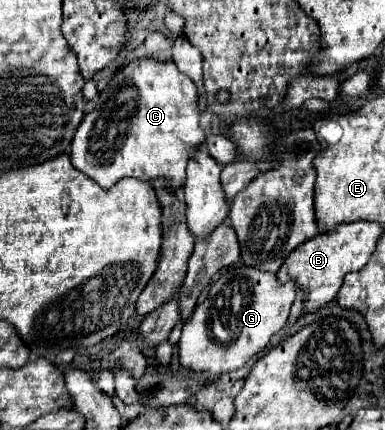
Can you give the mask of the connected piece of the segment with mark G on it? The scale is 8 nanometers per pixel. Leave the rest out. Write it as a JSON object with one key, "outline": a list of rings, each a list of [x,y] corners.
{"outline":[[[248,265],[226,269],[212,283],[204,303],[194,309],[192,317],[182,327],[178,343],[180,363],[194,371],[208,371],[212,377],[240,369],[284,327],[292,303],[294,281],[280,285],[276,273],[264,273]]]}

